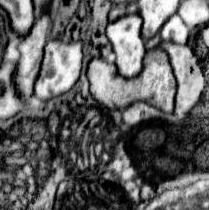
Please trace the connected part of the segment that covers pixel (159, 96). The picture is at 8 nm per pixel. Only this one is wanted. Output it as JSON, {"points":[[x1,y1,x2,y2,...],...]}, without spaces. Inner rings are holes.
{"points":[[157,46,157,48,153,48,153,50,147,52,147,58,143,62,143,70,135,78,123,78,117,72,117,66,115,64,109,64,109,62,105,62,101,58,93,58,89,62,87,76,89,76,89,82,91,82,91,96,99,104,103,104,107,108,123,110,129,104,133,104,137,100,143,100,143,102,149,102,151,106,155,106,155,108,159,108,163,112,171,112,173,110,175,76,173,76,173,70,171,70,171,62,167,58,167,52,161,46]]}

